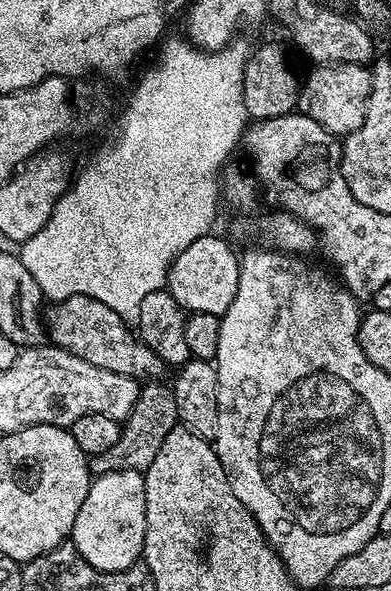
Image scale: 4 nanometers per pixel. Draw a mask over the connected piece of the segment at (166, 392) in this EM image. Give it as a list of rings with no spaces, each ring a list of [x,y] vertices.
[[[152,379],[140,388],[137,401],[131,414],[122,422],[117,443],[109,447],[101,455],[90,458],[92,474],[112,473],[113,471],[137,471],[143,473],[153,463],[161,443],[165,443],[165,435],[173,431],[173,427],[179,424],[177,415],[177,403],[175,402],[175,390],[170,384],[162,385],[159,379]]]

